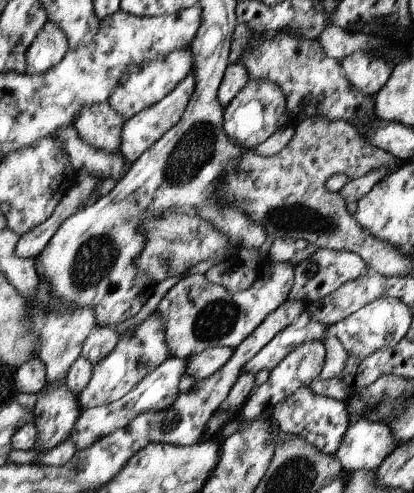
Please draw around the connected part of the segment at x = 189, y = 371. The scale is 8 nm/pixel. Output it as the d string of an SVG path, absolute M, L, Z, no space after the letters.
M215 347L193 355L188 359L185 375L194 377L196 380L209 379L210 376L218 373L218 370L223 368L228 360L232 359L233 350L229 347Z

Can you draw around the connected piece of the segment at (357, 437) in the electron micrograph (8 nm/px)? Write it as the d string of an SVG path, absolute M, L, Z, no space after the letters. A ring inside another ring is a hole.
M360 418L349 424L334 456L341 462L347 476L358 470L376 471L396 446L386 424Z

